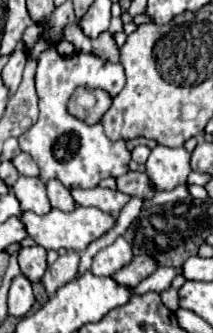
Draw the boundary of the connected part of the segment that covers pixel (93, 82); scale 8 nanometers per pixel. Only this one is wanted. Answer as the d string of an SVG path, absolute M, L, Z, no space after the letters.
M48 42L50 46L38 54L38 66L36 66L36 76L34 76L34 82L36 82L36 94L38 94L38 102L40 102L40 118L38 122L26 130L18 140L20 140L20 148L30 154L34 158L34 162L40 166L40 180L42 182L48 182L52 178L60 180L66 188L70 186L78 186L78 188L94 188L98 186L98 182L102 178L118 178L122 174L126 174L129 171L129 162L131 160L131 152L128 152L126 148L126 142L112 142L106 138L104 134L104 128L102 124L96 124L96 126L88 126L86 122L74 118L68 114L68 98L72 96L72 92L78 87L96 87L98 85L104 86L124 86L126 83L124 68L120 62L112 64L108 60L102 60L94 54L82 54L82 52L76 52L68 58L60 56L56 52L56 46L52 42Z

